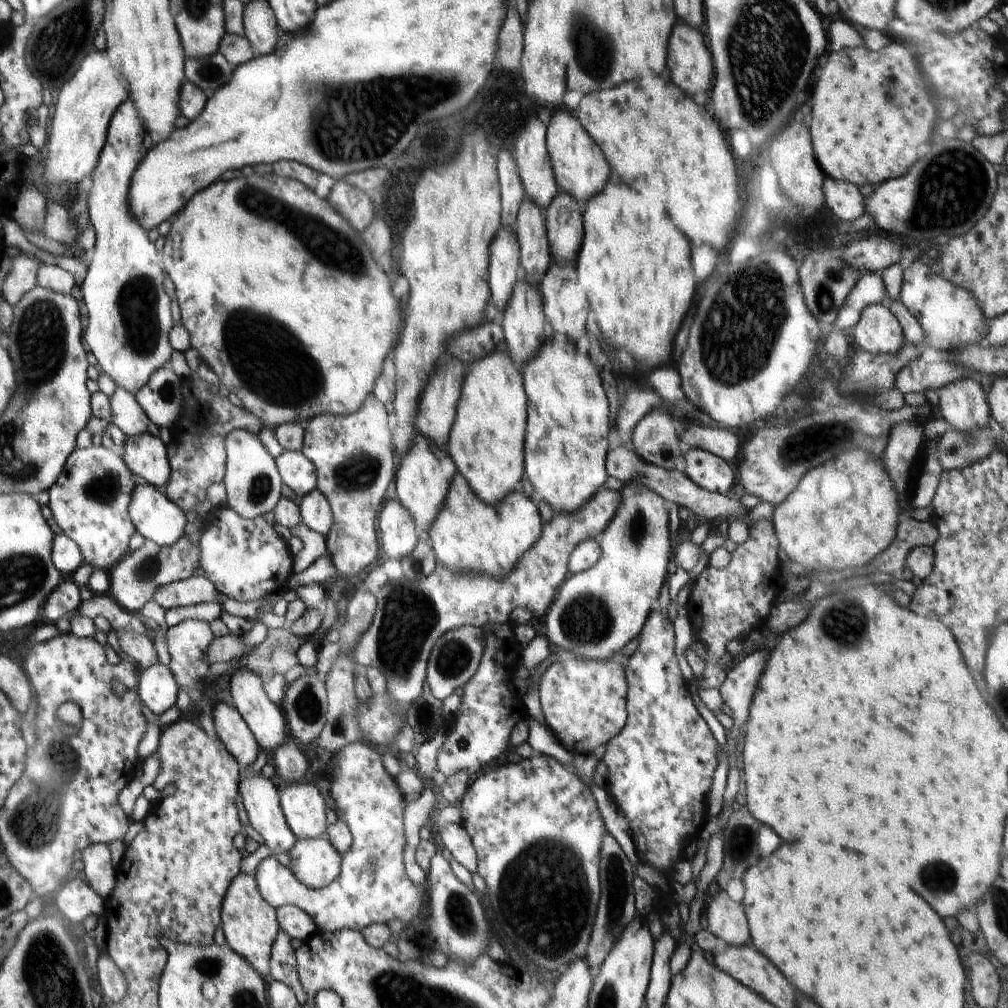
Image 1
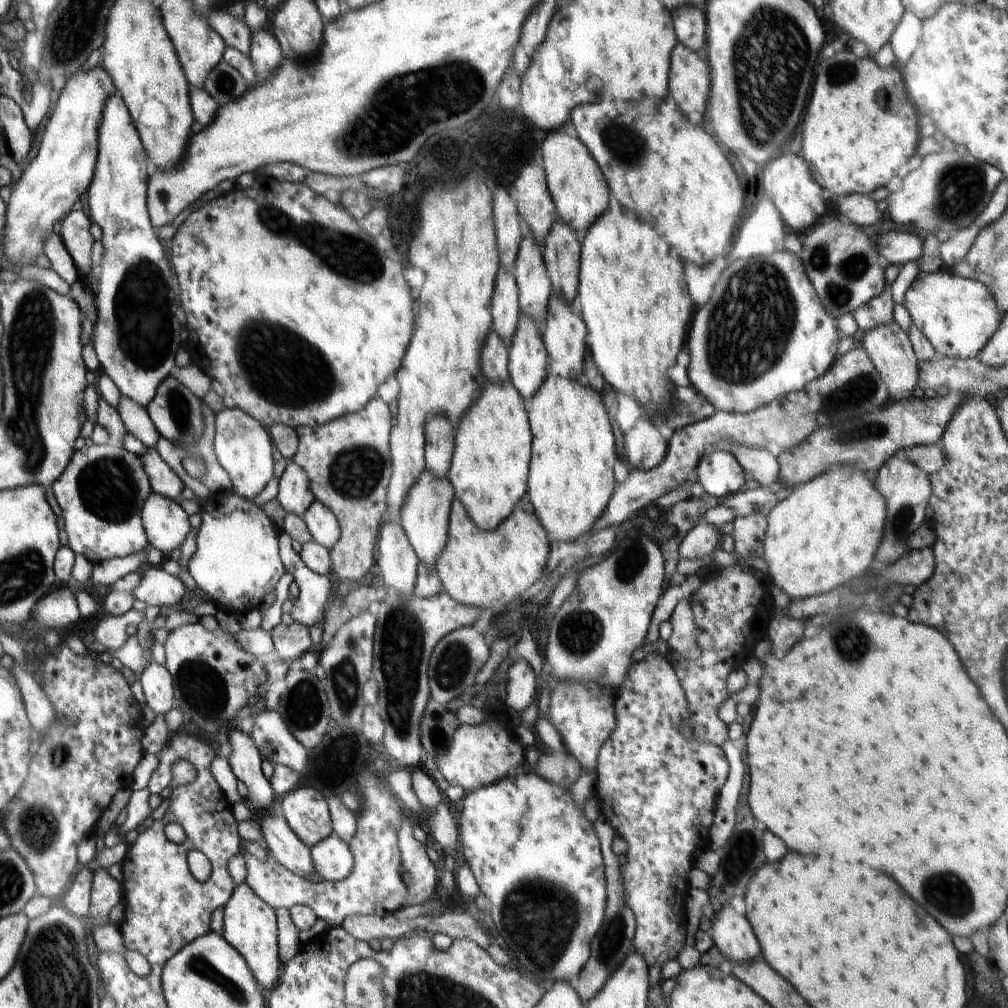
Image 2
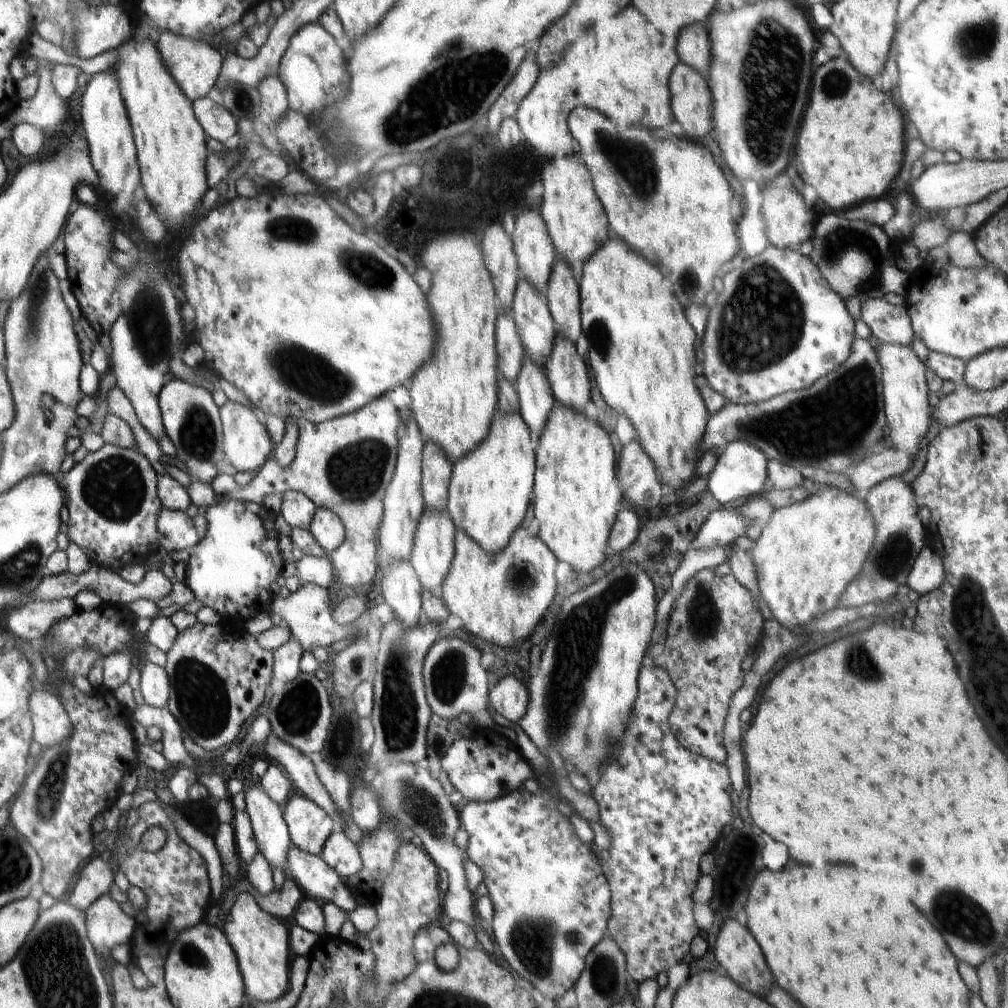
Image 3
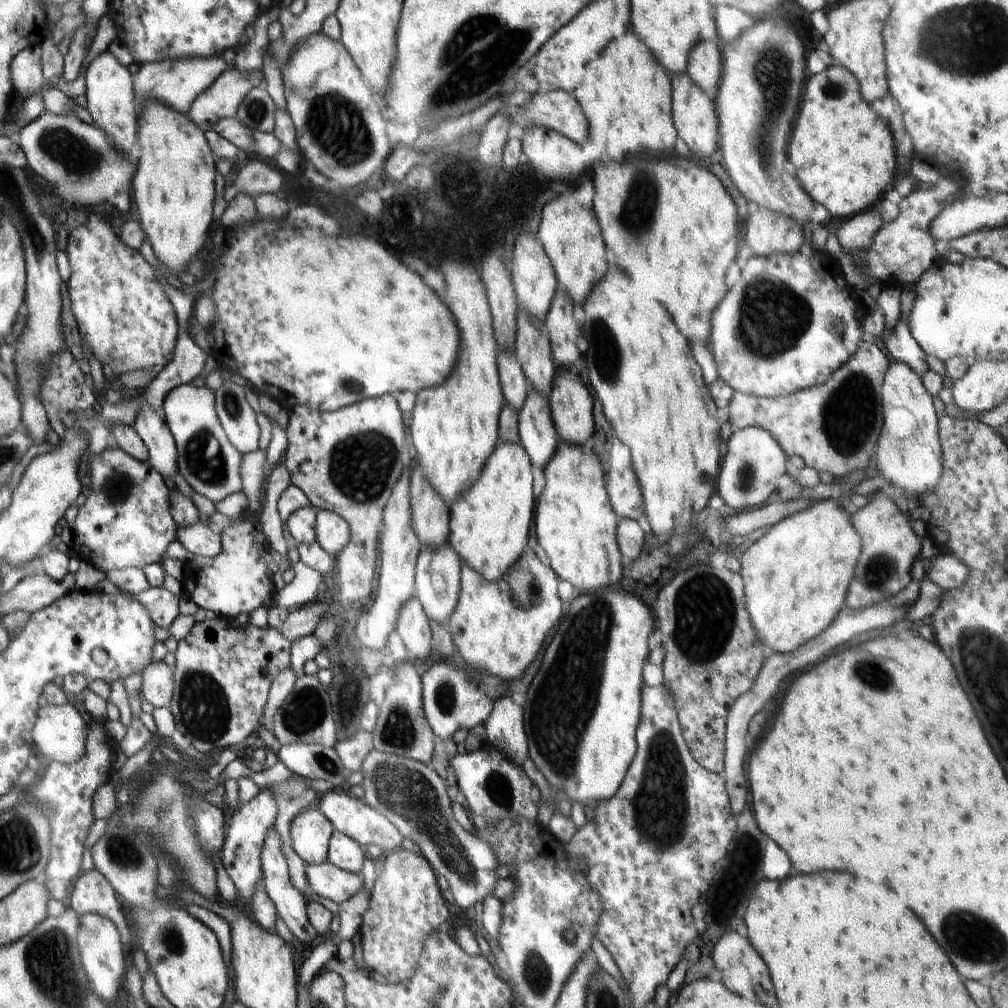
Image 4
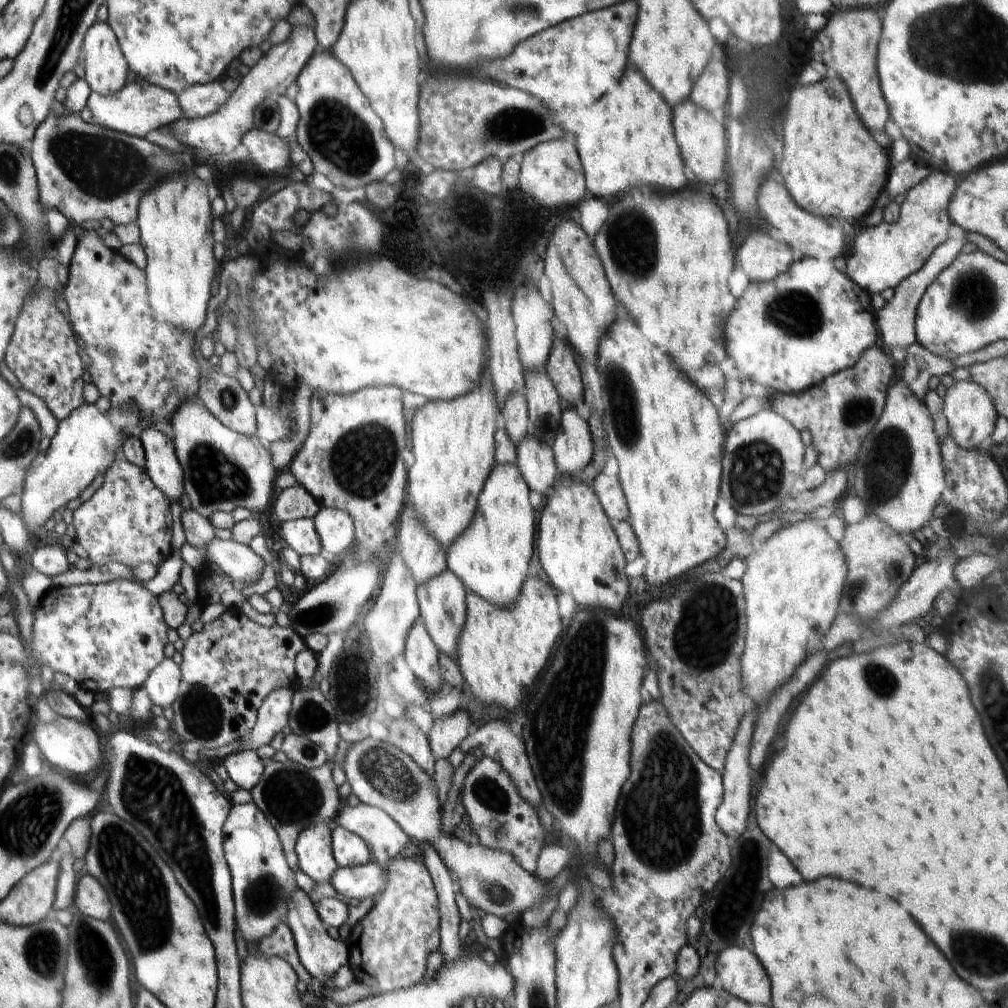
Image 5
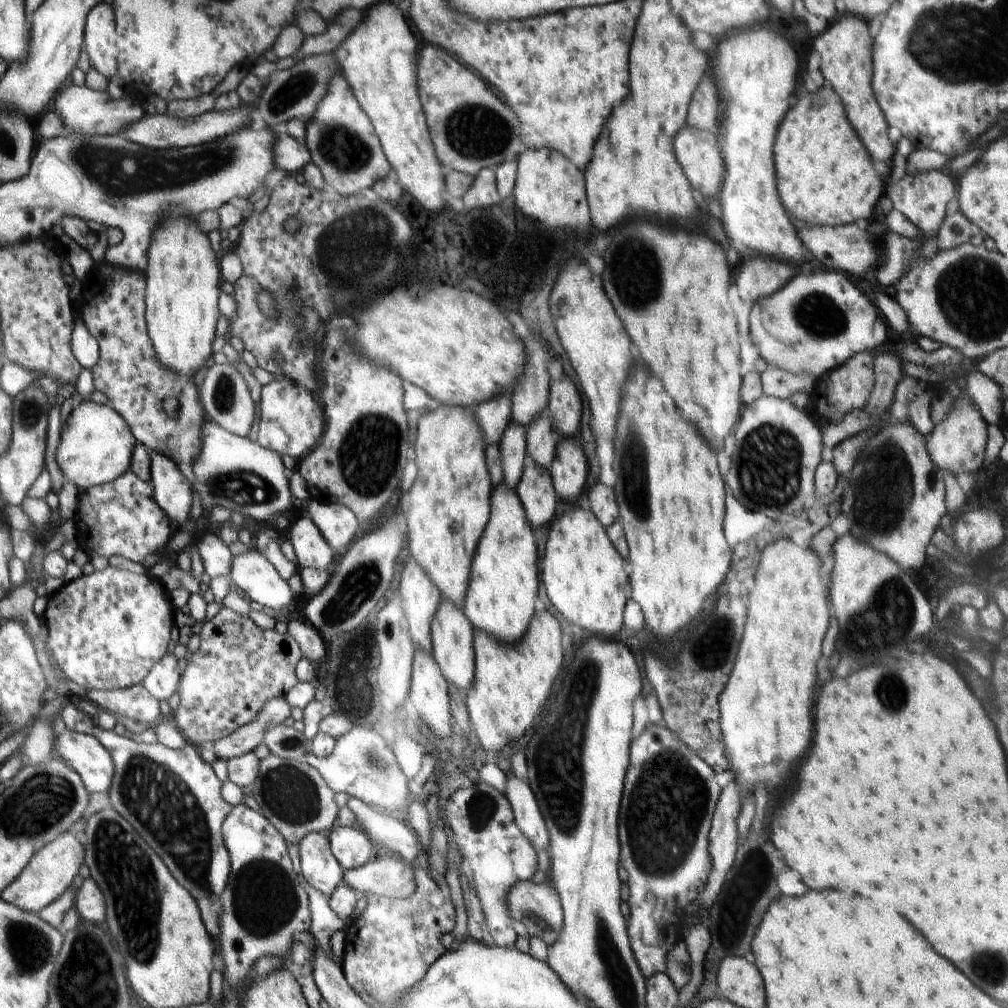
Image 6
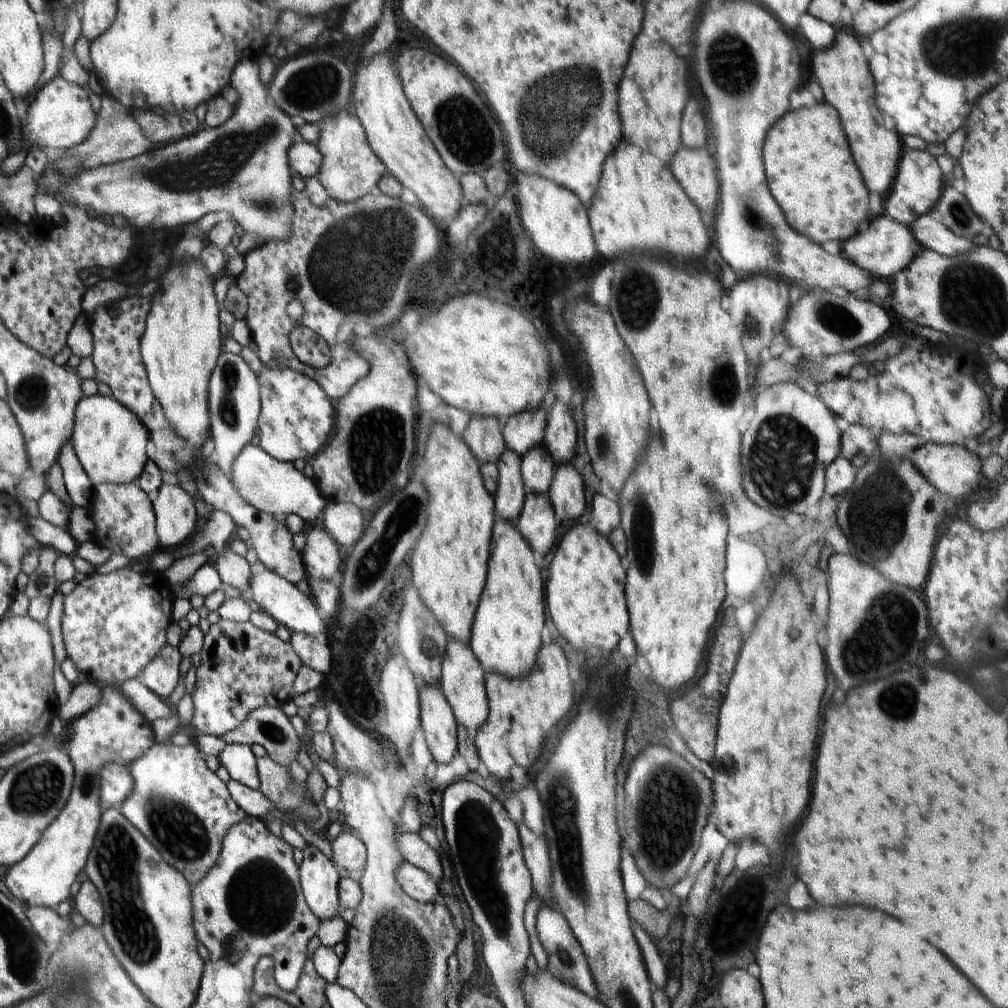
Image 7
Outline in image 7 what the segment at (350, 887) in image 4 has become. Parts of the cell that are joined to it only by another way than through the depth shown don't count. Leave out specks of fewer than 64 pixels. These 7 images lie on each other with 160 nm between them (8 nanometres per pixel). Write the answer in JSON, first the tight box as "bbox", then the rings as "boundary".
{"bbox":[396,861,440,904],"boundary":[[[407,861],[398,866],[396,880],[402,886],[404,893],[417,902],[432,904],[434,900],[440,898],[438,884],[432,880],[428,872],[423,872]]]}

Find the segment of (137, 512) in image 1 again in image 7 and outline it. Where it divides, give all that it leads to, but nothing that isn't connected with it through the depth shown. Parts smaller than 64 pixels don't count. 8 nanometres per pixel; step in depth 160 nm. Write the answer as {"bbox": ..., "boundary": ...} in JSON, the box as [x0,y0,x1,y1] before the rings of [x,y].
{"bbox":[247,570,326,639],"boundary":[[[262,570],[258,574],[252,574],[250,578],[249,589],[247,591],[249,598],[253,599],[261,607],[261,610],[272,617],[276,623],[283,625],[289,632],[302,632],[302,634],[310,634],[317,639],[323,639],[326,635],[326,622],[322,616],[318,614],[310,596],[304,596],[295,585],[292,585],[288,580],[276,576],[270,570]]]}

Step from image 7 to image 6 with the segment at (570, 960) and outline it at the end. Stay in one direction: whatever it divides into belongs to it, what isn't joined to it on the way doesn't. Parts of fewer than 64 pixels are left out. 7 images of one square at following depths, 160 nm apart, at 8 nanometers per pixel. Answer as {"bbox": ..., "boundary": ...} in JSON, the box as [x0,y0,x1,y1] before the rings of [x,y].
{"bbox":[507,881,563,946],"boundary":[[[518,881],[507,896],[509,916],[524,922],[531,936],[540,936],[552,946],[561,934],[563,908],[551,883]]]}

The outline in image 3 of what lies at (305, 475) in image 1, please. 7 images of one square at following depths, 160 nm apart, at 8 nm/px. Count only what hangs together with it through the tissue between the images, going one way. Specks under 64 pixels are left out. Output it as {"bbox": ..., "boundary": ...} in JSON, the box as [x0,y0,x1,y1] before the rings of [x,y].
{"bbox":[282,490,317,529],"boundary":[[[285,490],[282,493],[282,518],[291,528],[300,527],[308,529],[317,506],[301,492]]]}

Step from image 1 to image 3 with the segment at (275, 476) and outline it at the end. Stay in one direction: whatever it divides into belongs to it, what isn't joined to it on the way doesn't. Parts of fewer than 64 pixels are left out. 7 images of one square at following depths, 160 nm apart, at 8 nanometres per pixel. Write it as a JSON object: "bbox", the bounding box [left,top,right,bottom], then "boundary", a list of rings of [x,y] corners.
{"bbox":[220,401,274,472],"boundary":[[[227,401],[220,409],[223,453],[232,468],[240,472],[258,472],[271,458],[274,449],[266,427],[255,414],[244,405]]]}

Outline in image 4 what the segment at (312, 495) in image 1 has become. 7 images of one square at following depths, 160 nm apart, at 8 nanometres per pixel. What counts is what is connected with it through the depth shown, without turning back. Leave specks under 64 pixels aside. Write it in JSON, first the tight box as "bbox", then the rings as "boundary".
{"bbox":[315,509,351,557],"boundary":[[[320,509],[315,524],[316,541],[333,557],[348,544],[351,530],[348,523],[336,512]]]}

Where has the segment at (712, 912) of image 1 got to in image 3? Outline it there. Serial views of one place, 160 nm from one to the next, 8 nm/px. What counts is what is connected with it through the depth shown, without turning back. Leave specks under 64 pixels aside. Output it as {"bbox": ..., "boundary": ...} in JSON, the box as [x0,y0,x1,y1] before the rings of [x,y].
{"bbox":[715,917,772,996],"boundary":[[[735,917],[725,920],[721,926],[716,939],[715,957],[719,964],[726,968],[727,975],[736,984],[758,996],[765,996],[768,984],[772,982],[770,968],[766,966],[764,954],[758,942],[752,938],[748,927],[740,924]]]}

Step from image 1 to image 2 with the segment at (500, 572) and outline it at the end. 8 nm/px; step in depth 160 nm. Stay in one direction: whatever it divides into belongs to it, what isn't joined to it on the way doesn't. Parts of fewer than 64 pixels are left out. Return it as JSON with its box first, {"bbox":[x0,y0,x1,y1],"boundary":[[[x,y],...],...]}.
{"bbox":[434,498,550,611],"boundary":[[[455,498],[447,535],[434,569],[443,590],[459,603],[501,611],[508,608],[510,600],[520,596],[544,574],[550,551],[547,532],[537,515],[521,506],[515,508],[495,529],[487,531],[473,523],[464,505]]]}

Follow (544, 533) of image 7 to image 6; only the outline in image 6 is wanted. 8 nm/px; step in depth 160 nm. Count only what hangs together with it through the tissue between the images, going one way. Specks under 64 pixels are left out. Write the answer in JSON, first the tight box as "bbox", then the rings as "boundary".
{"bbox":[515,457,557,528],"boundary":[[[528,457],[524,459],[523,473],[515,491],[520,497],[532,528],[544,527],[556,517],[557,494],[549,469],[541,467]]]}

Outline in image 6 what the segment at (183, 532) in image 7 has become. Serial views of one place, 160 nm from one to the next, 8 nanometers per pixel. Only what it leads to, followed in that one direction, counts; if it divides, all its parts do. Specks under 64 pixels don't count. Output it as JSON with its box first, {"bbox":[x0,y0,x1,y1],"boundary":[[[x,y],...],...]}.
{"bbox":[150,452,193,528],"boundary":[[[150,452],[150,457],[152,458],[152,464],[150,464],[150,484],[154,486],[155,500],[167,516],[170,516],[172,520],[176,520],[179,528],[183,525],[180,522],[184,522],[190,516],[190,508],[192,508],[192,496],[190,494],[192,494],[193,490],[190,490],[190,484],[184,478],[187,472],[174,464],[172,460],[168,460],[166,456],[158,454],[158,452]]]}

